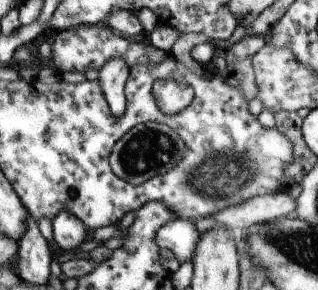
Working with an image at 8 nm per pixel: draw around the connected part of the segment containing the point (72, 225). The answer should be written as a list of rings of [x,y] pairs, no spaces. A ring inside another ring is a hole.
[[[69,211],[61,212],[52,225],[53,239],[65,252],[75,252],[90,240],[91,232],[87,231],[87,226]]]

